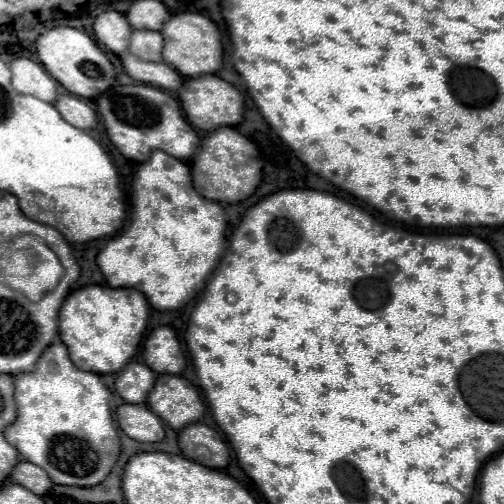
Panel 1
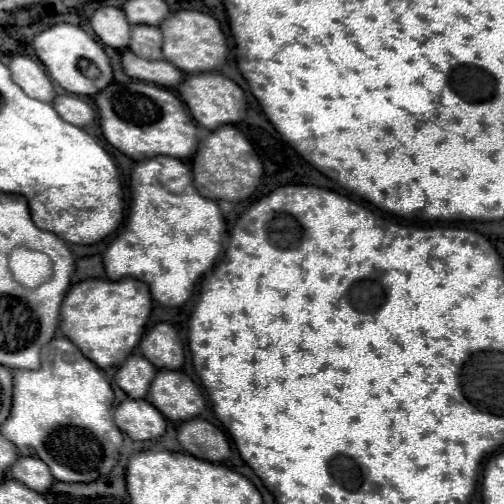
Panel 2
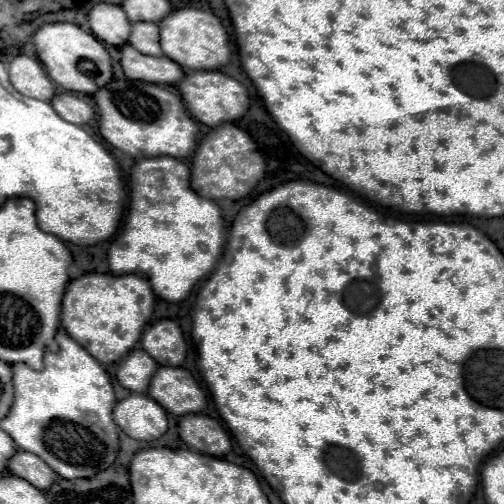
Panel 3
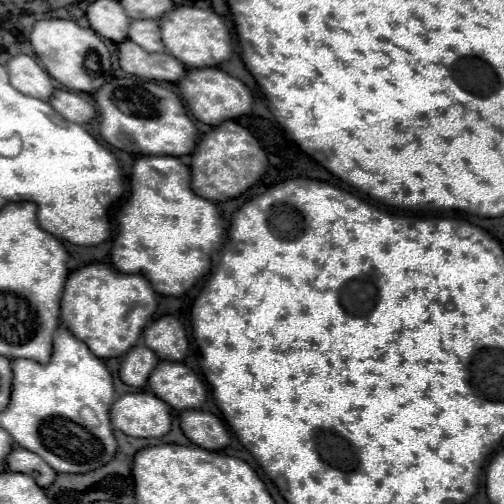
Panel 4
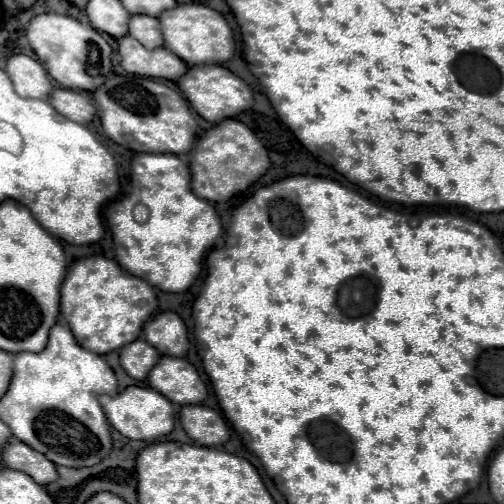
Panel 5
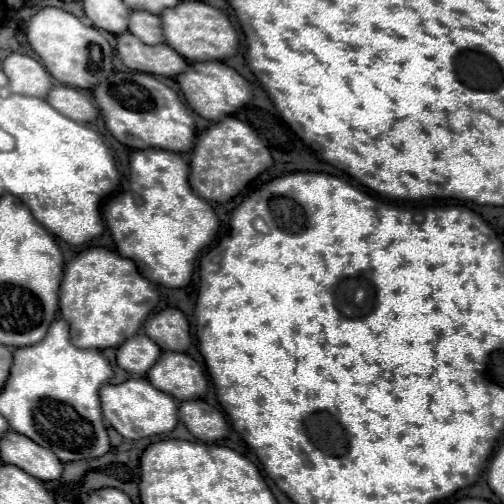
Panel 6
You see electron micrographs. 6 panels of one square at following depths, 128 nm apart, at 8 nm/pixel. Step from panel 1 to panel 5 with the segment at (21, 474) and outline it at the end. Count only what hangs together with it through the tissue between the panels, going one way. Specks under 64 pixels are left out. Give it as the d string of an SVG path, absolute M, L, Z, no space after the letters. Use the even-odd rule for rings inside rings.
M12 440L8 444L8 448L4 448L2 462L4 462L4 466L8 466L12 470L26 472L42 486L46 486L58 478L56 466L44 454L36 452L34 448L28 448L20 440Z

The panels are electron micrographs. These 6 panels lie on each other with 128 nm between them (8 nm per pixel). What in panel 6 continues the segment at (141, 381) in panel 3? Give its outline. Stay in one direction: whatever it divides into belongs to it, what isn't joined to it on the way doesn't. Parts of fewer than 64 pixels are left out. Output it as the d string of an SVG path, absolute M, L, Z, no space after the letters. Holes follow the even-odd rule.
M144 332L132 336L132 340L126 340L116 352L118 366L136 376L146 376L148 368L152 368L158 356L160 356L158 344L152 342Z

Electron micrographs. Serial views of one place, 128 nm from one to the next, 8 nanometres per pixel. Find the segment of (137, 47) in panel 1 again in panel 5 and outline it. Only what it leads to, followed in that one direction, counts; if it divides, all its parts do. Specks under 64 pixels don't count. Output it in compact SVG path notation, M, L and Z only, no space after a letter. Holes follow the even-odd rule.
M132 16L130 18L130 36L136 38L148 50L164 46L160 22L158 22L158 18L152 18L152 16Z

